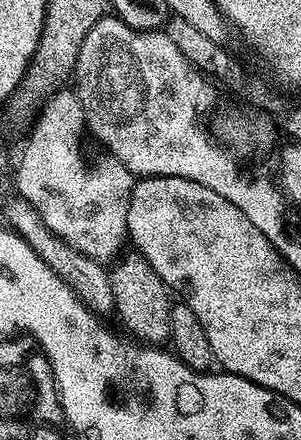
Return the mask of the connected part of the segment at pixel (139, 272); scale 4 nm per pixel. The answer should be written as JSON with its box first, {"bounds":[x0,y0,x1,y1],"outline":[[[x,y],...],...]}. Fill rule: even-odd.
{"bounds":[110,250,173,346],"outline":[[[134,250],[128,253],[128,256],[120,255],[110,269],[115,303],[114,315],[119,316],[120,322],[128,328],[126,331],[136,341],[152,346],[166,345],[171,339],[169,314],[173,303],[172,293],[157,274],[157,270],[153,270],[153,266],[149,266],[149,262],[145,262],[143,256]]]}

